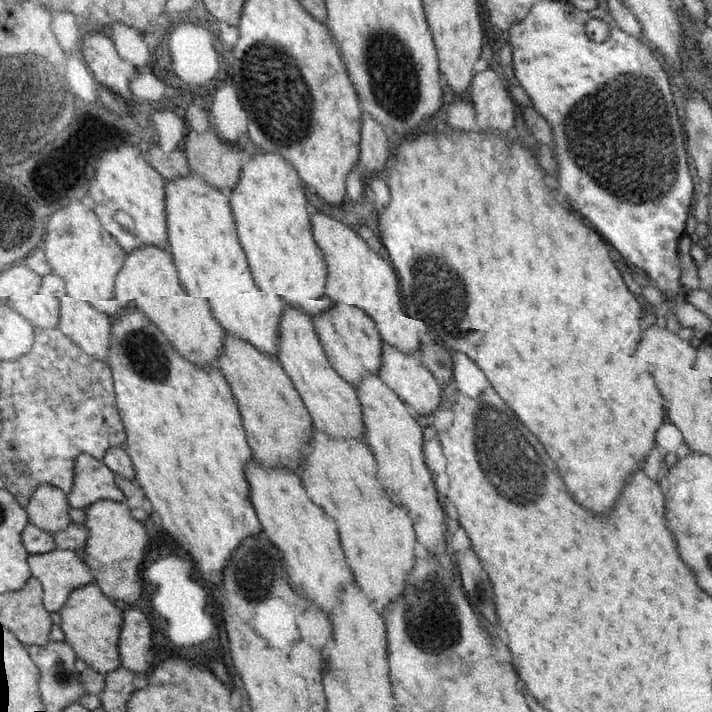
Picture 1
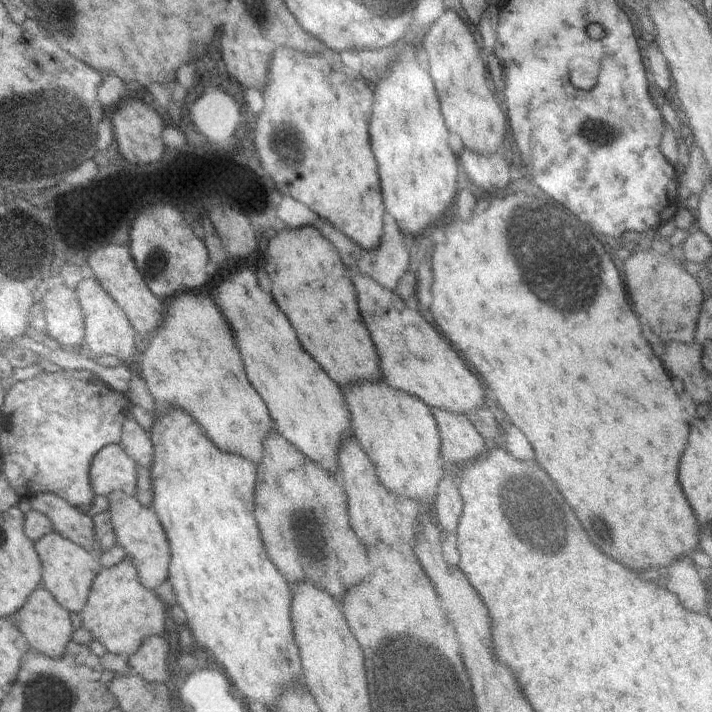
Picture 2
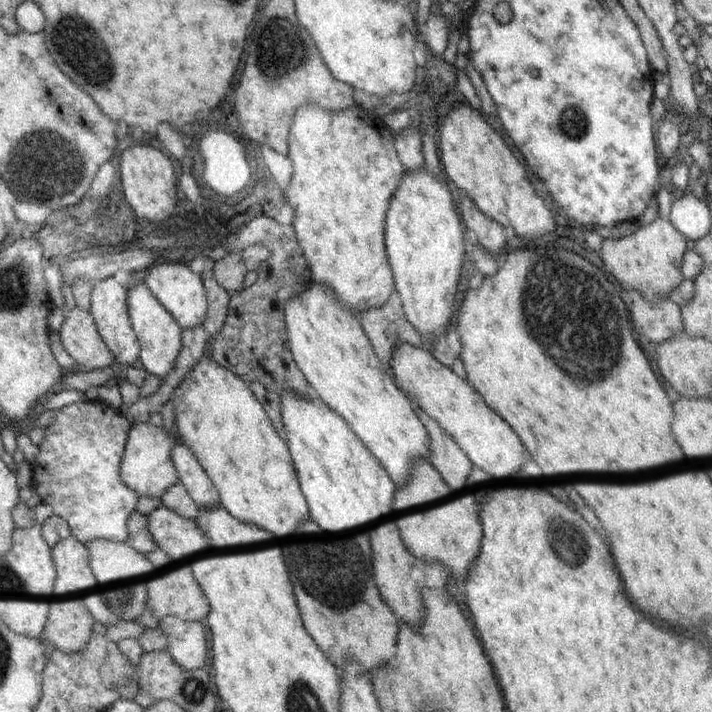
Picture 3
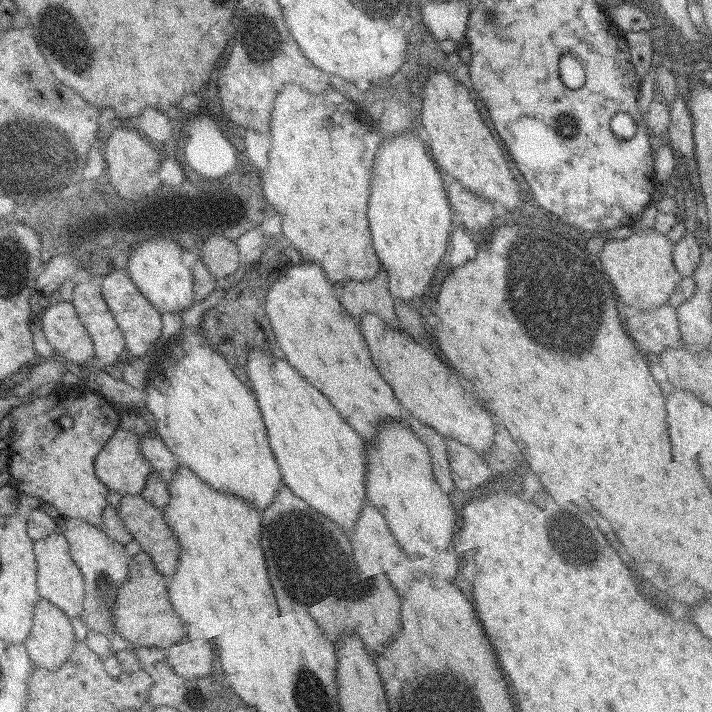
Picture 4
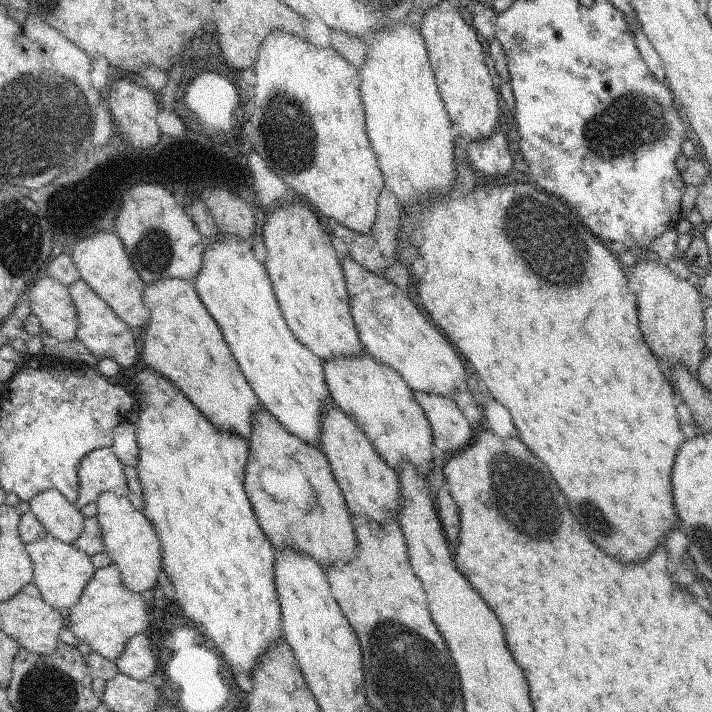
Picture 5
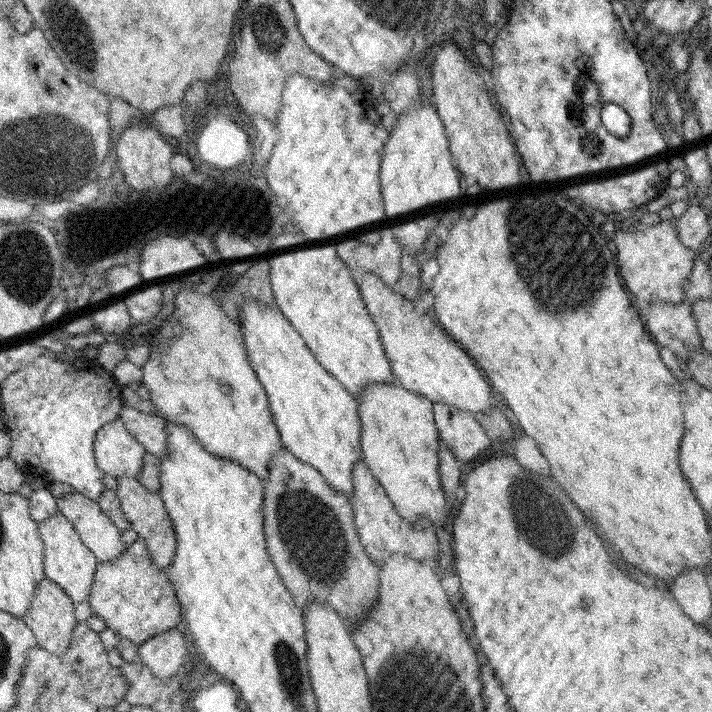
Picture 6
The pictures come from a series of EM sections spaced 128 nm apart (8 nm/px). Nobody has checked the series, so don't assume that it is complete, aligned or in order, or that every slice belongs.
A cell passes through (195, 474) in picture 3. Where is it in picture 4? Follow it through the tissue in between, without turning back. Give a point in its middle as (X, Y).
(165, 463)

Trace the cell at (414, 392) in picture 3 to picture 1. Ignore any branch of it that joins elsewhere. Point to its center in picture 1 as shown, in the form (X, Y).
(363, 283)

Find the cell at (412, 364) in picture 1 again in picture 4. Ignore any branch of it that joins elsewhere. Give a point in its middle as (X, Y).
(469, 471)

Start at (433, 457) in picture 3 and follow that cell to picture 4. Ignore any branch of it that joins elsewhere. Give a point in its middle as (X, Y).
(439, 454)

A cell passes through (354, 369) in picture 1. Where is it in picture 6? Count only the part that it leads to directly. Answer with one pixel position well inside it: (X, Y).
(401, 438)

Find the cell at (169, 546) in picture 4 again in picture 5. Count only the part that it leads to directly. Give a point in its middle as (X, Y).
(131, 539)

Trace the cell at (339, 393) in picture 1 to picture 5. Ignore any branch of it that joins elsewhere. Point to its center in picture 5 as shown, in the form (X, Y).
(372, 487)

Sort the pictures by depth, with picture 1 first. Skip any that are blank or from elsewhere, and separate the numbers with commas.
1, 5, 2, 6, 4, 3

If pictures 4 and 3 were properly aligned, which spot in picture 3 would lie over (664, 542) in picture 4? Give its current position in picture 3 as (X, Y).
(649, 528)

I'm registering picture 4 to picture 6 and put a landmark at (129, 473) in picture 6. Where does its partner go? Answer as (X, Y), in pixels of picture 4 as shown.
(121, 494)

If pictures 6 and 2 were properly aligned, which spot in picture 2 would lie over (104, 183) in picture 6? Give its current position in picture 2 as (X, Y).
(100, 169)

